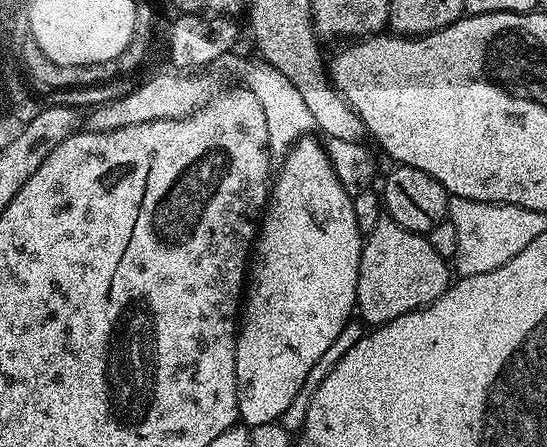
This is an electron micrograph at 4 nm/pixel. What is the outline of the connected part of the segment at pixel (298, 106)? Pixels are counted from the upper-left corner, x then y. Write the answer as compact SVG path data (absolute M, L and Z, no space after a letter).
M227 53L221 57L220 64L232 72L242 69L239 83L248 88L250 94L254 94L254 98L258 98L258 103L262 105L262 115L266 118L268 151L272 153L273 157L283 157L296 141L317 131L314 117L309 113L305 101L298 94L293 83L282 74L282 70L275 70L263 60L244 65L233 53Z

